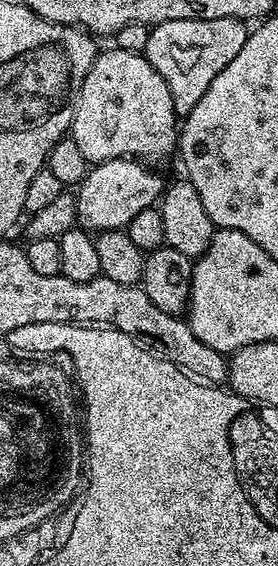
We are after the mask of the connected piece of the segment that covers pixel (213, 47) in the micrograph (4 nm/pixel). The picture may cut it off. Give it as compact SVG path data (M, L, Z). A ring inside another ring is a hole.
M232 17L177 19L150 27L144 54L152 69L164 77L172 93L174 112L179 117L185 117L192 109L196 109L196 101L208 93L208 85L216 81L216 73L220 73L220 69L224 69L224 65L228 65L228 61L232 61L240 49L244 49L247 34L247 24Z

